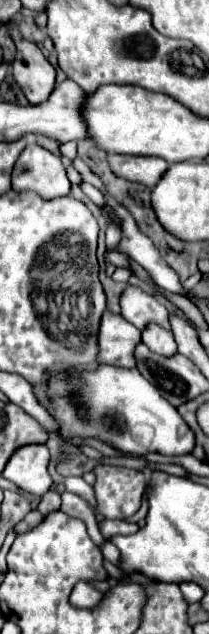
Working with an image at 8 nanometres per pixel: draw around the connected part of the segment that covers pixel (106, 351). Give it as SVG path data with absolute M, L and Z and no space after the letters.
M109 310L101 316L101 326L97 334L97 362L99 364L113 364L123 368L135 366L135 344L139 344L141 332L127 324L127 320L121 318L121 314L113 314Z

